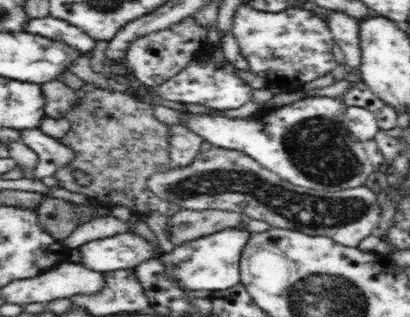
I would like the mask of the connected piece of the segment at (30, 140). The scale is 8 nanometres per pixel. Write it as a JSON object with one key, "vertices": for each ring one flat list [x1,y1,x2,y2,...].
{"vertices":[[38,127,20,130,19,132,20,140,17,142,34,150,39,158,33,176,40,178,50,176,59,168,73,162,75,157,73,151,62,145,61,140,41,132]]}

